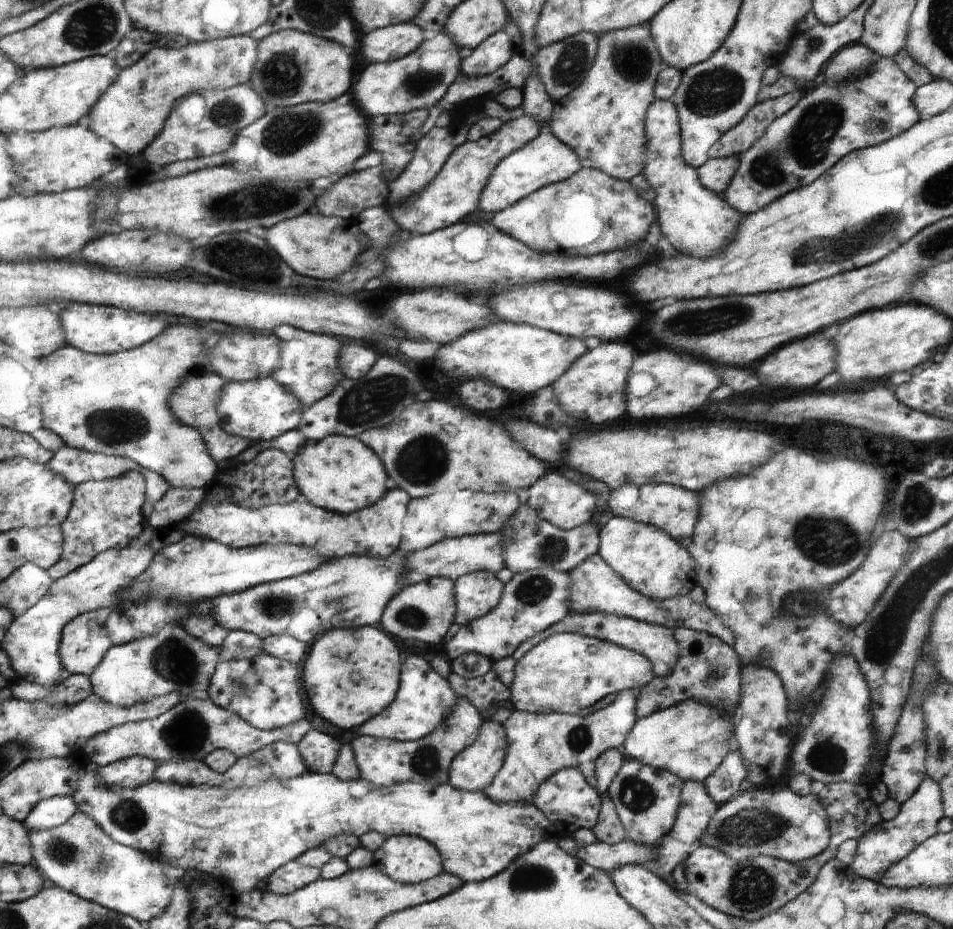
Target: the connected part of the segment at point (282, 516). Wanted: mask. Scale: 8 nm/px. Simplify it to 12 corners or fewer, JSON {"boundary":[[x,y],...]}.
{"boundary":[[394,486],[350,515],[301,499],[205,502],[180,528],[244,549],[387,558],[410,497]]}

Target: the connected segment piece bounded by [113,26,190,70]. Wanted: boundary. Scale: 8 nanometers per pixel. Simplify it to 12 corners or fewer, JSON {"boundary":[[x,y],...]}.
{"boundary":[[135,26],[113,55],[128,69],[154,48],[190,44]]}

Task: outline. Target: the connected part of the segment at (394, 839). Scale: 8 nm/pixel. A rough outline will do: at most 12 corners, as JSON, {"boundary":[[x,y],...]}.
{"boundary":[[386,837],[373,866],[400,883],[444,872],[423,837]]}

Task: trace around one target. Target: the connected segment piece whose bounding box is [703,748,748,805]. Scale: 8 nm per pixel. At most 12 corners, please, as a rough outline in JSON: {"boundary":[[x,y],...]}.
{"boundary":[[732,748],[703,784],[715,804],[740,793],[747,775],[742,754]]}

